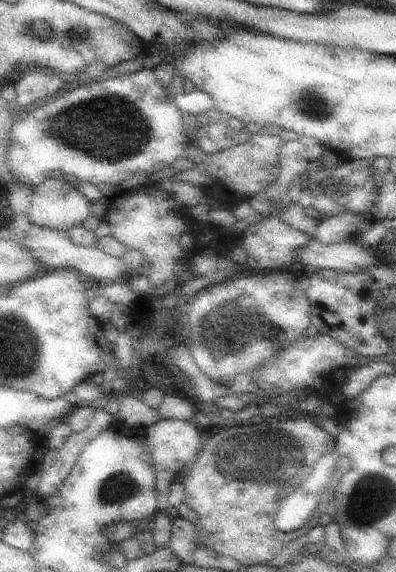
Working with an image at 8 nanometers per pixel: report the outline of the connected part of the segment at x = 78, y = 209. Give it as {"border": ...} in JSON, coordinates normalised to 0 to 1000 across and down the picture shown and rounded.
{"border":[[[121,308],[88,322],[71,371],[101,399],[169,404],[232,374],[232,353],[197,327],[149,308]]]}

